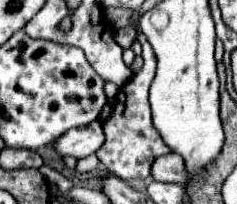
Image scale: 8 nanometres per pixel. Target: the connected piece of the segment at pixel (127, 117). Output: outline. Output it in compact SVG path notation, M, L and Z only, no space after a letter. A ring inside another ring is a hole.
M136 29L138 41L142 43L142 57L144 57L144 65L142 69L118 91L118 95L112 101L114 107L114 115L112 119L108 119L104 123L104 135L106 135L106 143L98 149L98 157L102 161L102 165L118 175L120 179L148 179L150 177L150 167L156 161L156 157L160 155L168 155L172 153L172 149L162 141L160 133L154 129L152 117L150 117L150 103L148 103L148 89L152 85L154 73L156 73L156 57L154 57L154 49L148 43L148 39L142 35L140 29Z

